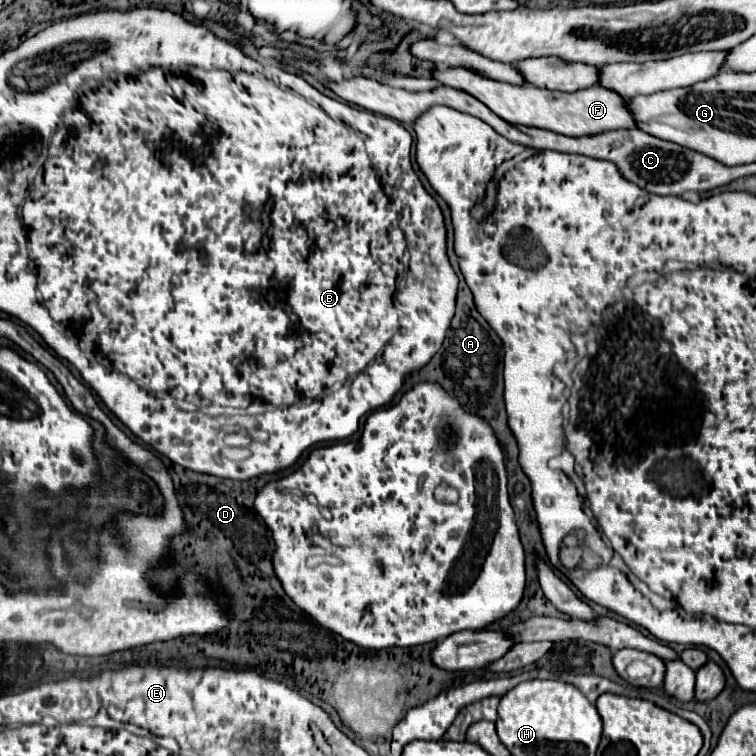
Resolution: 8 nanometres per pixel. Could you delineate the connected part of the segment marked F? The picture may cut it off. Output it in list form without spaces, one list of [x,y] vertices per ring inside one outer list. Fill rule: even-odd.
[[[448,68],[448,70],[432,70],[432,78],[438,80],[442,86],[450,86],[456,90],[462,90],[466,94],[472,94],[480,102],[484,102],[494,114],[502,116],[506,122],[516,126],[534,126],[544,128],[552,132],[562,132],[566,136],[590,136],[600,134],[608,130],[620,130],[620,128],[634,128],[634,118],[626,108],[626,102],[612,90],[590,86],[584,90],[576,90],[572,94],[568,92],[550,92],[542,88],[534,88],[530,84],[514,86],[498,80],[484,78],[480,74],[474,74],[466,68]]]

